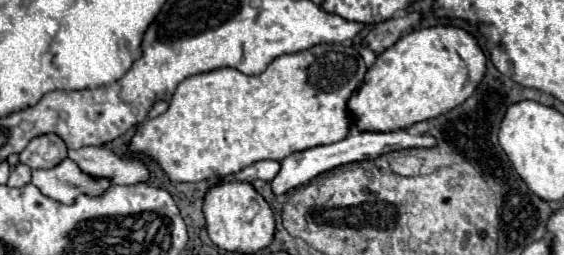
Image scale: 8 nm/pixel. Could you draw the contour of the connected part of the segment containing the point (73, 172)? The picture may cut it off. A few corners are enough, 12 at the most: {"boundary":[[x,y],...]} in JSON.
{"boundary":[[68,158],[34,170],[44,196],[72,204],[78,194],[102,194],[106,178],[90,178]]}

